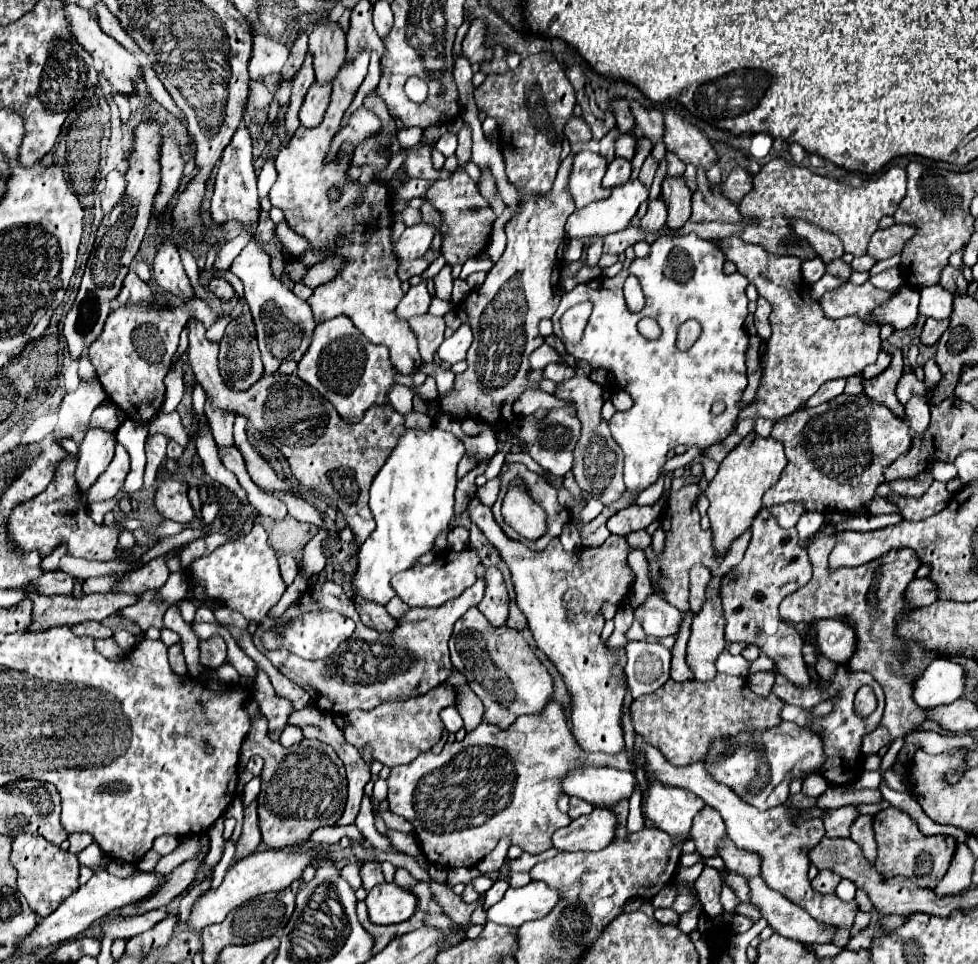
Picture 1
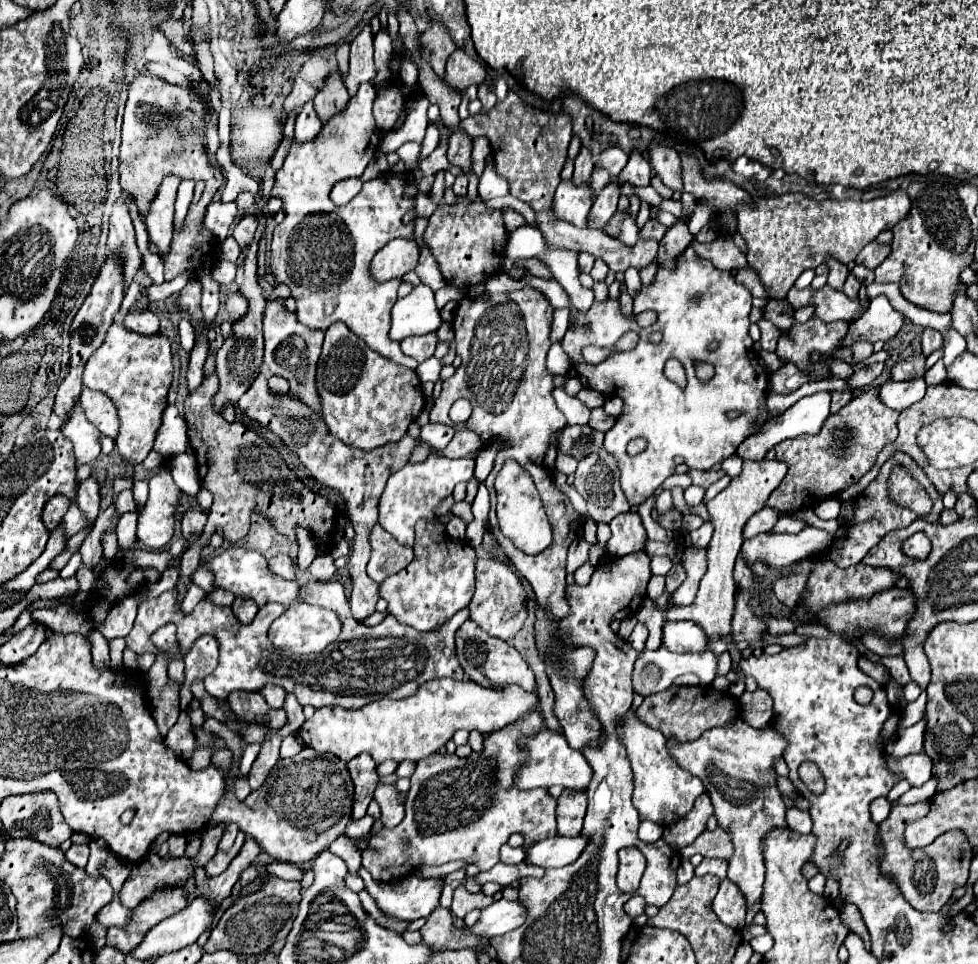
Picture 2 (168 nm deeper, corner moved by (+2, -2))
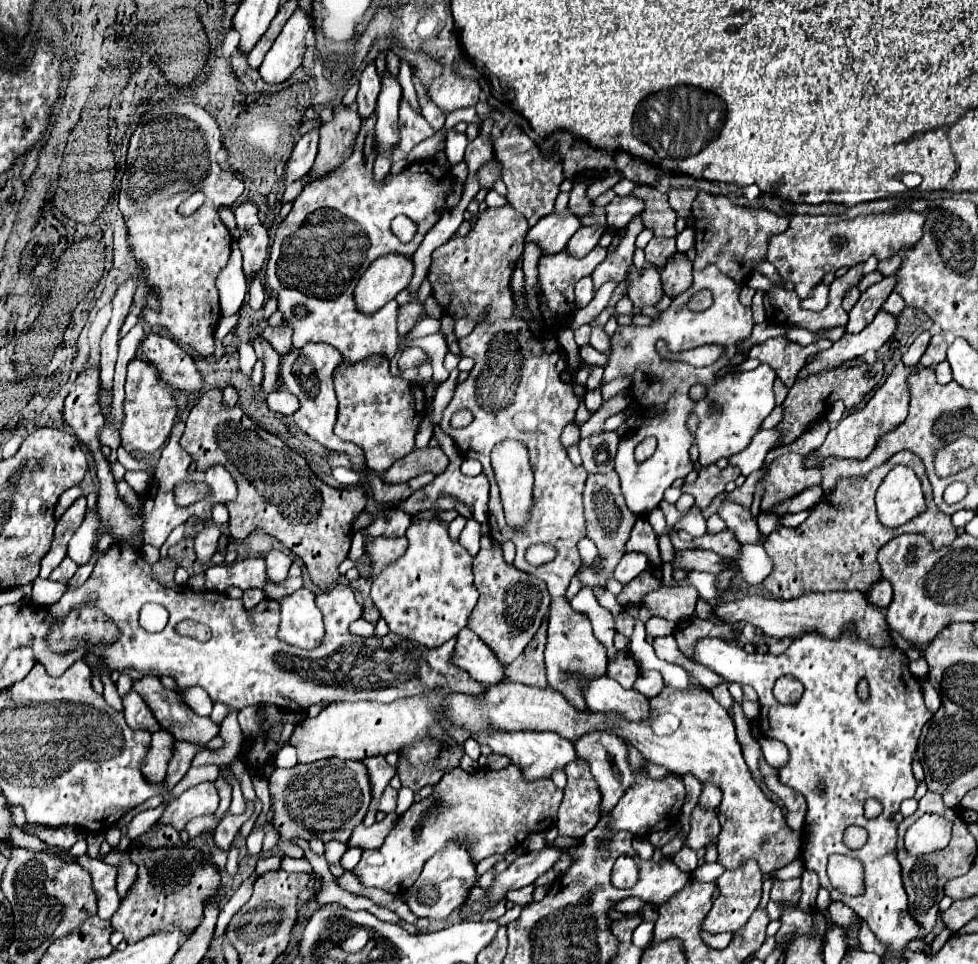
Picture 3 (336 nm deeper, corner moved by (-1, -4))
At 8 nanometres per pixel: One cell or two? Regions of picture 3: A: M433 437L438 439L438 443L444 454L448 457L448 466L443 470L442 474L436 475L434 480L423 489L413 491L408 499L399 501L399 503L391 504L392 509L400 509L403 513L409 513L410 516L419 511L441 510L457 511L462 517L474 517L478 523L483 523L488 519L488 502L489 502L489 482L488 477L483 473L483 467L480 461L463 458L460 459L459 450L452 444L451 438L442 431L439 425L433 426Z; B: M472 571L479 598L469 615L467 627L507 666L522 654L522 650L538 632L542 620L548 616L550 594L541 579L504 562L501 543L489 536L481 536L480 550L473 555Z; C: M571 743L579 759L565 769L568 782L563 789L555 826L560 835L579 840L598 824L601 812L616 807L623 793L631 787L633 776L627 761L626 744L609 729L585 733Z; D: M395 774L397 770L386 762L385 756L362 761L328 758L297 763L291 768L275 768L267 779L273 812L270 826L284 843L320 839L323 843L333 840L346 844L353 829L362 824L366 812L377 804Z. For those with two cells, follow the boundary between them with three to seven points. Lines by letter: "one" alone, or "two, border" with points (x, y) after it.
A: two, border (460, 459), (459, 467), (464, 474), (474, 475), (482, 472)
B: one
C: two, border (579, 759), (582, 758), (589, 766), (591, 775), (597, 784), (600, 794), (601, 811)
D: two, border (362, 761), (368, 775), (370, 802), (372, 804)

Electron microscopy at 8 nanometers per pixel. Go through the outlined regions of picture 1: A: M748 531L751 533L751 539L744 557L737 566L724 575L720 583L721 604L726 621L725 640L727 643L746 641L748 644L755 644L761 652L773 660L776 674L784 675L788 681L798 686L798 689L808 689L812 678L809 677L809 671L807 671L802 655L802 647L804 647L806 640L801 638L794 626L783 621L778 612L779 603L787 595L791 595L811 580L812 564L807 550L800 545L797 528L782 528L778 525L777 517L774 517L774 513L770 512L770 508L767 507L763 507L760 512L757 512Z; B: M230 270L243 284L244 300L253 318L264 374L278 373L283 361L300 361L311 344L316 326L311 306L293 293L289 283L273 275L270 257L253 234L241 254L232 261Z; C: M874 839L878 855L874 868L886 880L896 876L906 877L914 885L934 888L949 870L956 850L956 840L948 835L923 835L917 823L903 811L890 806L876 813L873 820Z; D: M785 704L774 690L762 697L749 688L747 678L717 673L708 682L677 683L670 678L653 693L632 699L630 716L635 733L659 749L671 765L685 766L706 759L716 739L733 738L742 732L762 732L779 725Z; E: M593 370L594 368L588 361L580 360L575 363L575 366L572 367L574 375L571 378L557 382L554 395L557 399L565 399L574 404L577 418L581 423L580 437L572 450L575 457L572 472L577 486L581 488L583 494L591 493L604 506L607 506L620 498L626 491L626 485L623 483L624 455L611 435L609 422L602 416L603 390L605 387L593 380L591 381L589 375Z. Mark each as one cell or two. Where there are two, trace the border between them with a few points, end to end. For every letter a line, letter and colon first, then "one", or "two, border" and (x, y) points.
A: one
B: one
C: one
D: one
E: one

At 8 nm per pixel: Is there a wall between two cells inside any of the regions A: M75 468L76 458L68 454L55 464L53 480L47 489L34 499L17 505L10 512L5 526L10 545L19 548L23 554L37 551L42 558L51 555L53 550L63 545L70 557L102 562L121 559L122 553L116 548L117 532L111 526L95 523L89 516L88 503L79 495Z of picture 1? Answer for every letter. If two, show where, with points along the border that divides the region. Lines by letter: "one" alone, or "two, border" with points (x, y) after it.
A: one

